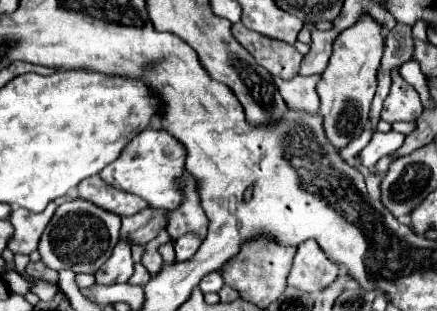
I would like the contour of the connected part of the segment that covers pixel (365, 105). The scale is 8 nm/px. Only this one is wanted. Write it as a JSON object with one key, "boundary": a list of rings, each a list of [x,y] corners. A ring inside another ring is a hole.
{"boundary":[[[362,17],[356,25],[344,29],[334,39],[330,63],[320,77],[316,91],[320,95],[320,115],[324,119],[326,139],[336,149],[344,149],[352,139],[360,137],[368,123],[368,111],[376,93],[376,71],[380,65],[382,51],[382,27],[372,17]]]}

